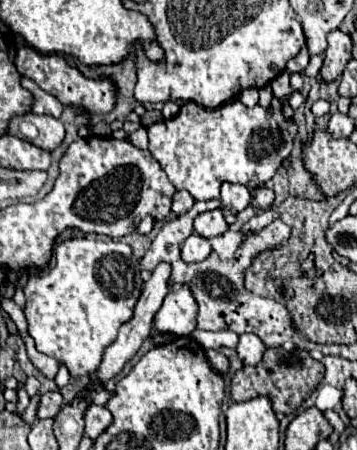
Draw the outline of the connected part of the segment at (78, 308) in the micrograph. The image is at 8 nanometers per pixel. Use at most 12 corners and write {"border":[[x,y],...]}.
{"border":[[71,238],[29,276],[35,348],[95,376],[141,296],[129,244]]}

